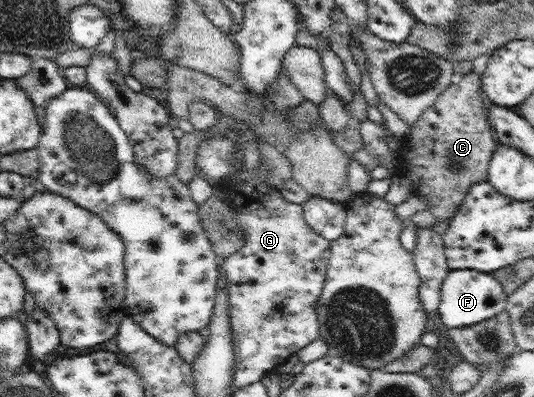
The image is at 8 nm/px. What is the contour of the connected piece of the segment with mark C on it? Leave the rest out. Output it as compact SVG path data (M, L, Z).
M469 72L455 78L450 86L437 96L435 103L410 126L410 133L397 151L399 158L395 171L409 179L414 196L424 197L429 202L429 211L436 217L437 222L451 219L469 189L475 183L488 182L488 165L499 144L495 131L488 122L487 100L482 93L481 76Z

